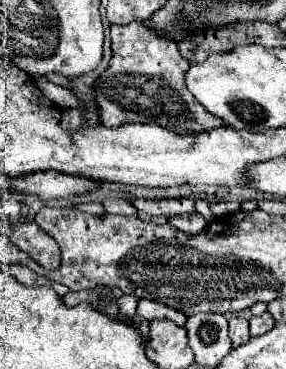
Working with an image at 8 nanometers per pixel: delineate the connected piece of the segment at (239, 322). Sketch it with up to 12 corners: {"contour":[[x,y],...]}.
{"contour":[[243,317],[229,319],[233,347],[249,341],[249,323]]}

